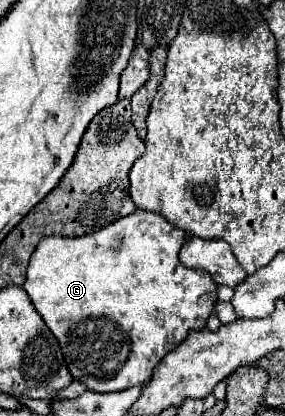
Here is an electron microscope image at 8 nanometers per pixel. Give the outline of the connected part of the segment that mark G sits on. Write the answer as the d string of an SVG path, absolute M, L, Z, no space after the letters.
M137 209L135 213L117 219L115 223L103 227L103 229L97 231L97 233L83 235L83 237L77 237L77 239L75 239L75 237L61 237L61 235L45 237L45 239L37 245L37 249L35 249L35 253L33 253L33 257L31 257L29 269L27 269L27 281L25 281L23 289L25 289L27 295L31 297L35 309L41 313L45 325L47 325L47 327L51 329L51 333L57 337L71 377L73 377L75 381L81 381L89 391L95 391L95 393L111 393L111 391L123 391L123 389L129 389L129 387L135 387L135 385L141 385L141 383L149 381L153 369L159 365L159 361L165 357L167 351L175 349L175 347L187 337L187 333L189 333L191 329L195 329L195 331L205 329L205 323L207 323L207 319L209 319L209 315L211 315L211 311L213 311L213 305L215 305L215 301L217 301L217 283L215 283L203 269L187 269L187 267L179 261L179 251L181 251L181 247L187 243L187 237L191 237L191 235L185 233L183 229L173 227L163 215Z

